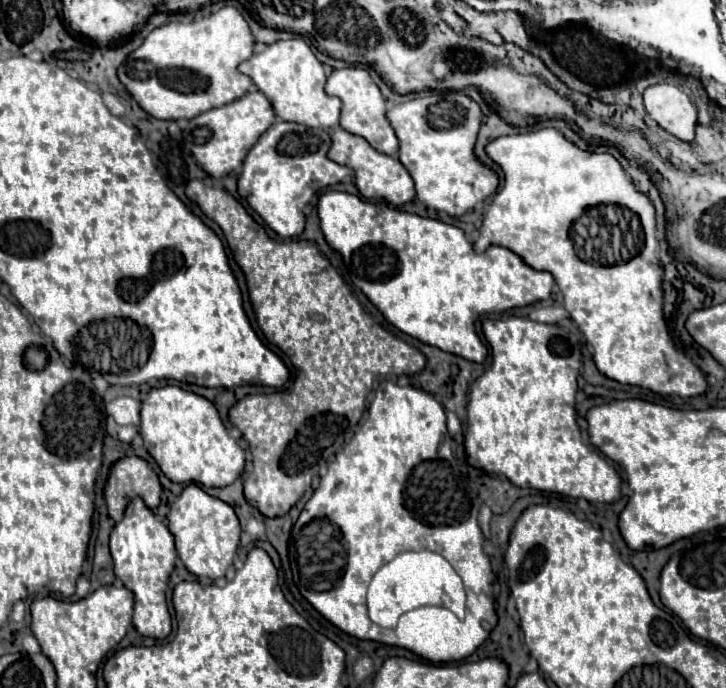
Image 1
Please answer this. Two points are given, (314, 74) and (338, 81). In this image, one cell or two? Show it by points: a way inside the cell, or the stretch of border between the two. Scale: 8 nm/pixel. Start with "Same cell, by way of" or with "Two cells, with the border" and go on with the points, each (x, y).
Two cells, with the border (328, 73), (325, 92), (328, 95), (339, 97), (340, 101), (342, 102), (341, 117), (339, 120), (338, 127)

